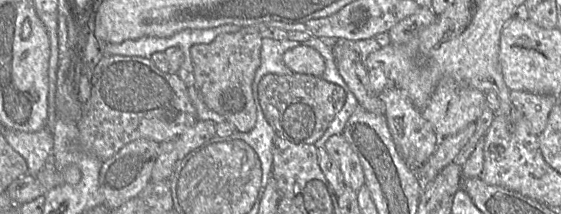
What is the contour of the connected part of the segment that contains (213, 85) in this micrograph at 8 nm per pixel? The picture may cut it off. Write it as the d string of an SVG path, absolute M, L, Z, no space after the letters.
M241 31L218 35L206 44L191 48L195 86L205 104L225 117L235 131L248 132L255 126L257 105L253 93L253 80L260 65L262 36L259 32Z

